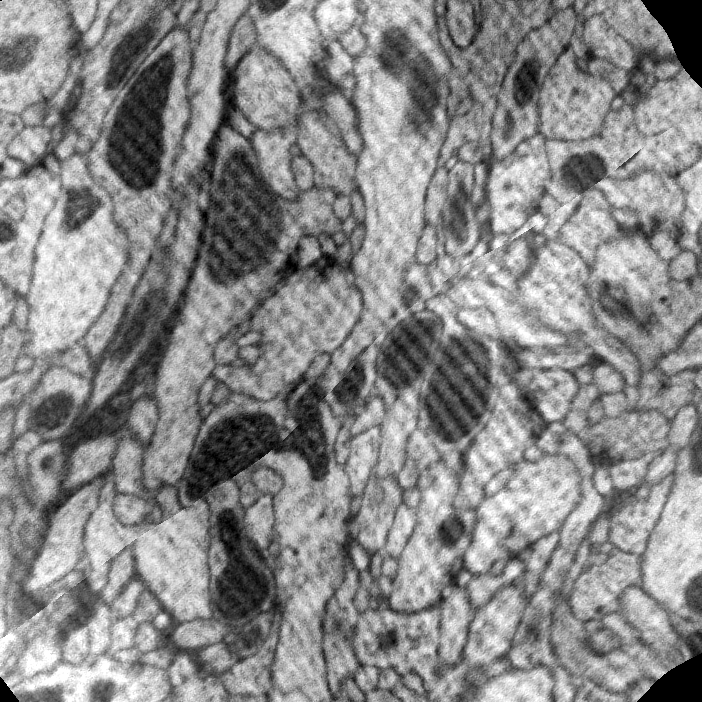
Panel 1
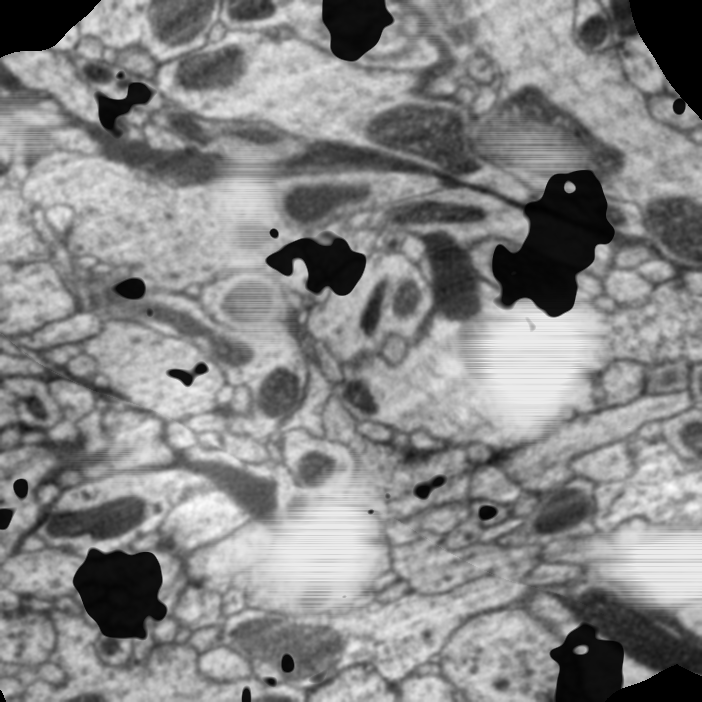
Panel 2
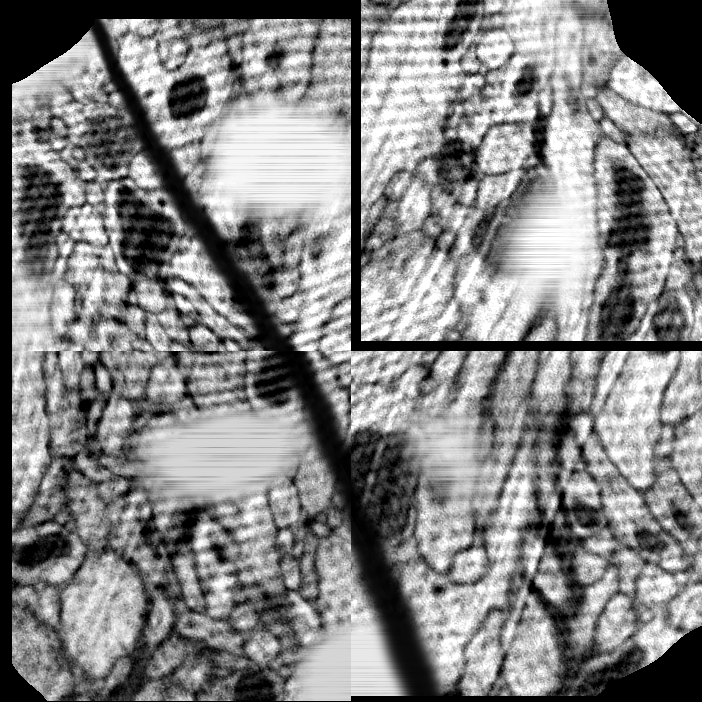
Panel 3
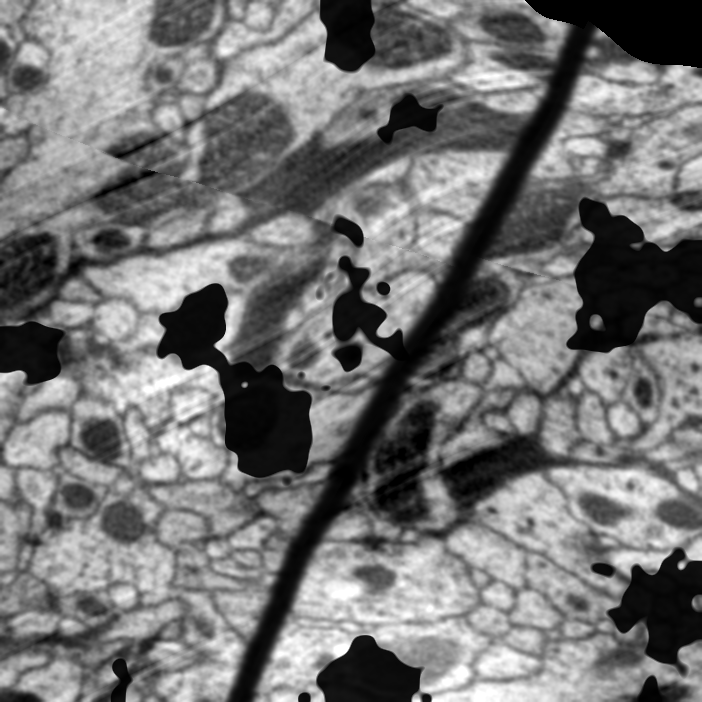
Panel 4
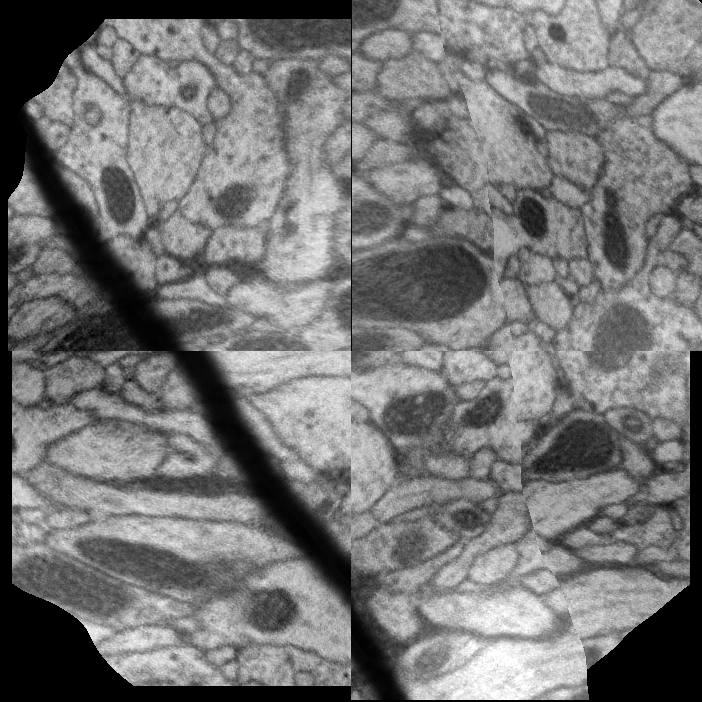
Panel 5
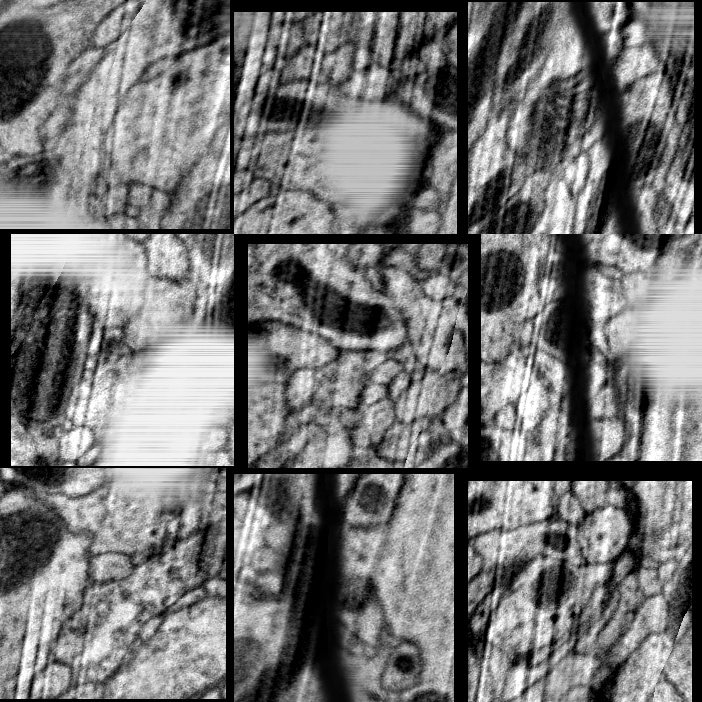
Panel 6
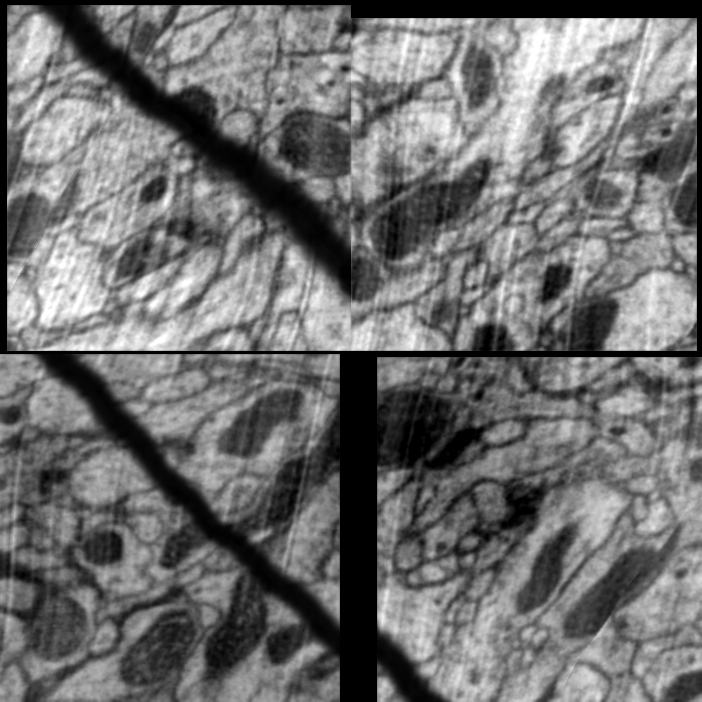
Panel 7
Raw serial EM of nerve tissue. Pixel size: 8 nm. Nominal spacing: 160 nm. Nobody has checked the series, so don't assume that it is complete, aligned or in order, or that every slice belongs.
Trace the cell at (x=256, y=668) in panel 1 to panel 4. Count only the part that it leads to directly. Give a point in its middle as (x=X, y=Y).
(x=118, y=543)

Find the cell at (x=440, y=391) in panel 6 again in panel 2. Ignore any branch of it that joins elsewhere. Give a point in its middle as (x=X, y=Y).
(x=542, y=466)

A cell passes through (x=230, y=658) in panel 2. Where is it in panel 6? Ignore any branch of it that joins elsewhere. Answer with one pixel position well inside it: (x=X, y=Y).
(x=54, y=680)

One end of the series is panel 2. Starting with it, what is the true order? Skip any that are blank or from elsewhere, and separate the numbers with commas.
2, 4, 6, 5, 1, 3, 7

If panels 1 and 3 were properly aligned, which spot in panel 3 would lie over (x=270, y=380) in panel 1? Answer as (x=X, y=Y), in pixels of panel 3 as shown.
(x=370, y=403)

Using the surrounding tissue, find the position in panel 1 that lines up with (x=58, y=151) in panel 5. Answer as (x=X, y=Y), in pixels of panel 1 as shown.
(x=622, y=106)

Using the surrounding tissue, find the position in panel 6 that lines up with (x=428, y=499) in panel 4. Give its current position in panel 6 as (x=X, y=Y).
(x=428, y=95)

